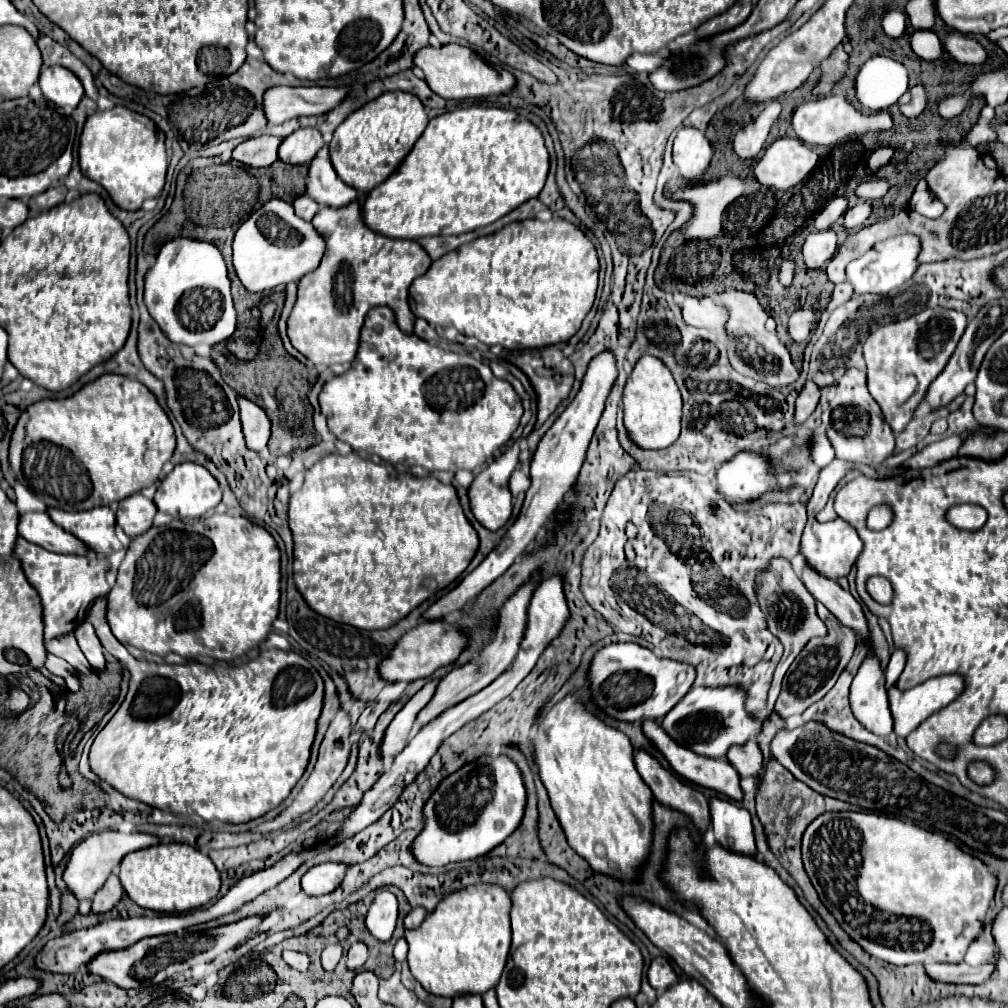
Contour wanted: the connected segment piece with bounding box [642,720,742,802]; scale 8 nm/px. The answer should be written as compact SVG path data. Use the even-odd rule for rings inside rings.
M644 720L642 722L642 730L644 730L644 736L656 746L656 750L668 760L670 768L682 776L684 780L696 784L696 786L704 786L704 788L710 788L710 790L716 790L736 802L742 800L742 790L740 790L740 784L738 784L738 772L734 770L734 766L726 760L726 758L704 758L704 756L696 756L692 750L676 744L664 730L660 730L660 722L656 720Z

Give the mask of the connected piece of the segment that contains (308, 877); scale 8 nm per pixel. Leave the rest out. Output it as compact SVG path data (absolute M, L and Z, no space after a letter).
M336 862L318 864L302 876L302 890L310 896L330 894L342 884L346 870L348 870L348 864L336 864Z

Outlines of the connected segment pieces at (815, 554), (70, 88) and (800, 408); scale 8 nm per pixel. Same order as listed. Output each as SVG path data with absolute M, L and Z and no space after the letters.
M808 516L802 535L802 552L804 552L806 562L812 568L816 568L820 574L824 574L828 578L840 578L840 576L846 576L850 572L856 558L860 556L862 540L860 540L858 532L854 530L854 526L850 526L840 517L827 523L820 523L815 517Z
M60 66L44 68L38 84L44 96L56 106L76 108L84 96L84 88L80 88L80 80L76 80L76 74L68 72L68 68L60 68Z
M808 380L796 398L796 410L794 410L794 422L796 424L802 424L814 412L818 398L820 398L820 388Z

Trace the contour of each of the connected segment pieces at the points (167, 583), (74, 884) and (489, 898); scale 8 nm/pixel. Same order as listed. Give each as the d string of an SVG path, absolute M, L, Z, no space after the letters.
M212 514L208 518L200 518L198 522L182 522L174 520L168 526L152 526L146 534L132 538L130 548L126 552L126 558L120 564L118 578L114 588L108 594L108 612L106 620L110 624L112 634L124 644L124 646L136 646L142 650L148 650L158 656L168 656L168 654L180 654L184 658L214 658L214 660L232 660L242 654L246 654L252 648L258 648L266 636L272 632L272 622L278 616L278 606L280 606L280 550L276 540L266 532L262 526L250 522L244 516L228 516L228 514Z
M104 830L104 832L92 834L90 838L82 840L72 850L72 856L70 856L70 860L66 864L66 870L64 870L64 882L68 884L68 888L74 892L74 896L78 900L92 898L96 894L96 890L106 882L106 878L110 876L110 872L120 864L120 860L126 854L136 852L136 850L142 850L142 848L148 848L148 846L154 846L158 842L160 842L158 836L144 834L144 832L122 834L122 832L116 832L116 830Z
M478 884L466 886L448 894L434 912L426 916L426 920L416 928L407 930L405 938L408 940L408 966L412 976L424 986L426 992L436 996L464 996L464 994L484 994L486 990L494 988L504 970L508 948L510 948L510 896L504 888L496 884Z

